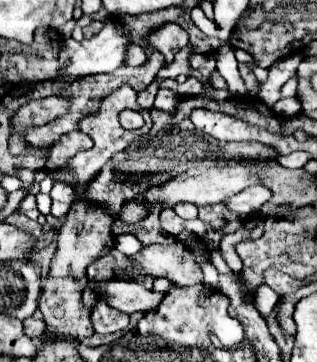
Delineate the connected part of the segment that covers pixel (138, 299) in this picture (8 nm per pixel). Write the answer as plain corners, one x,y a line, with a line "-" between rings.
104,281
96,289
96,299
104,299
110,307
122,311
122,313
134,313
134,311
150,311
156,309
162,301
162,293
148,291
146,287
134,283
134,281

